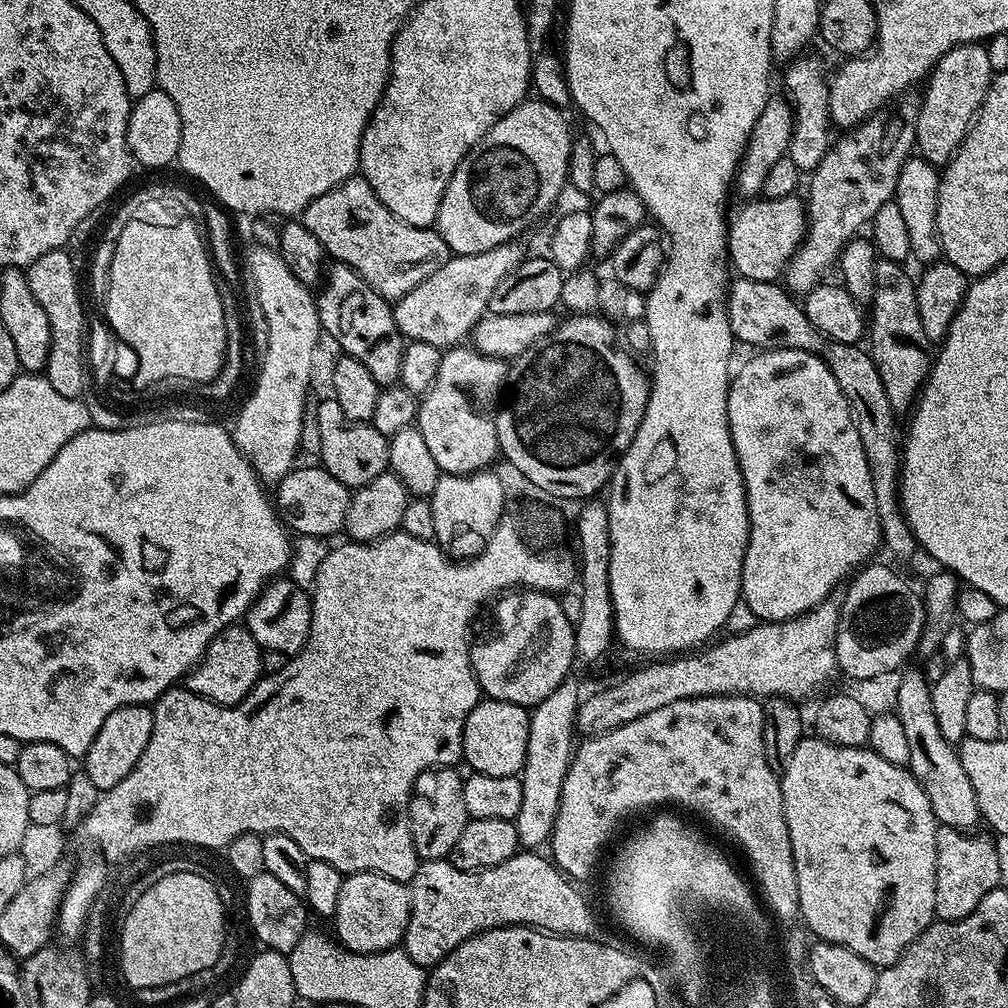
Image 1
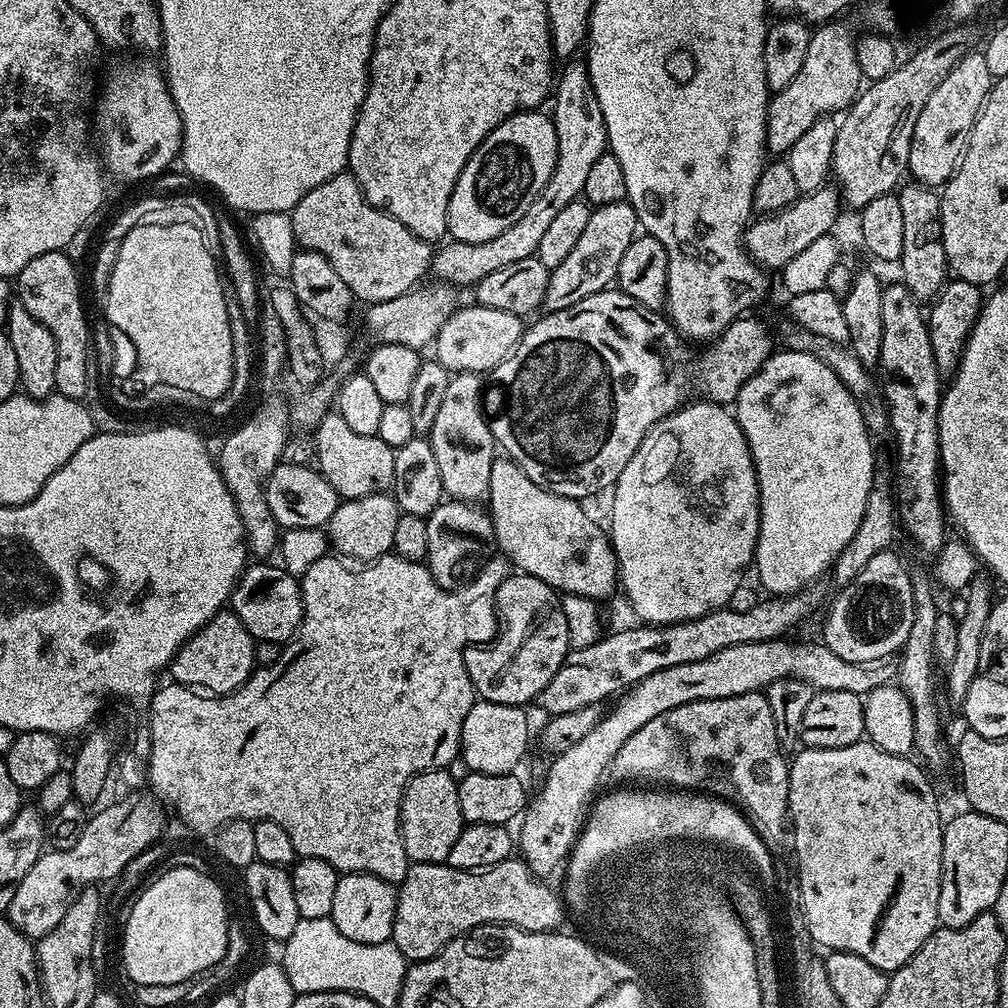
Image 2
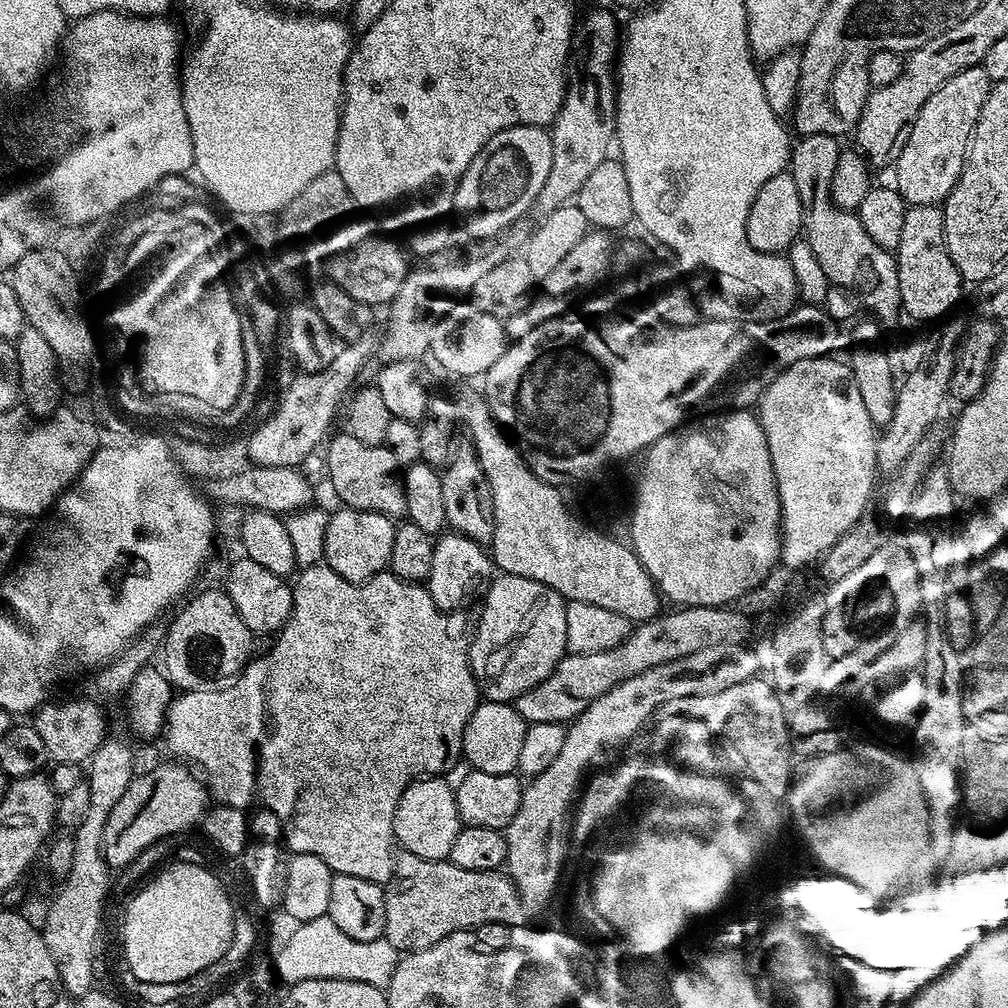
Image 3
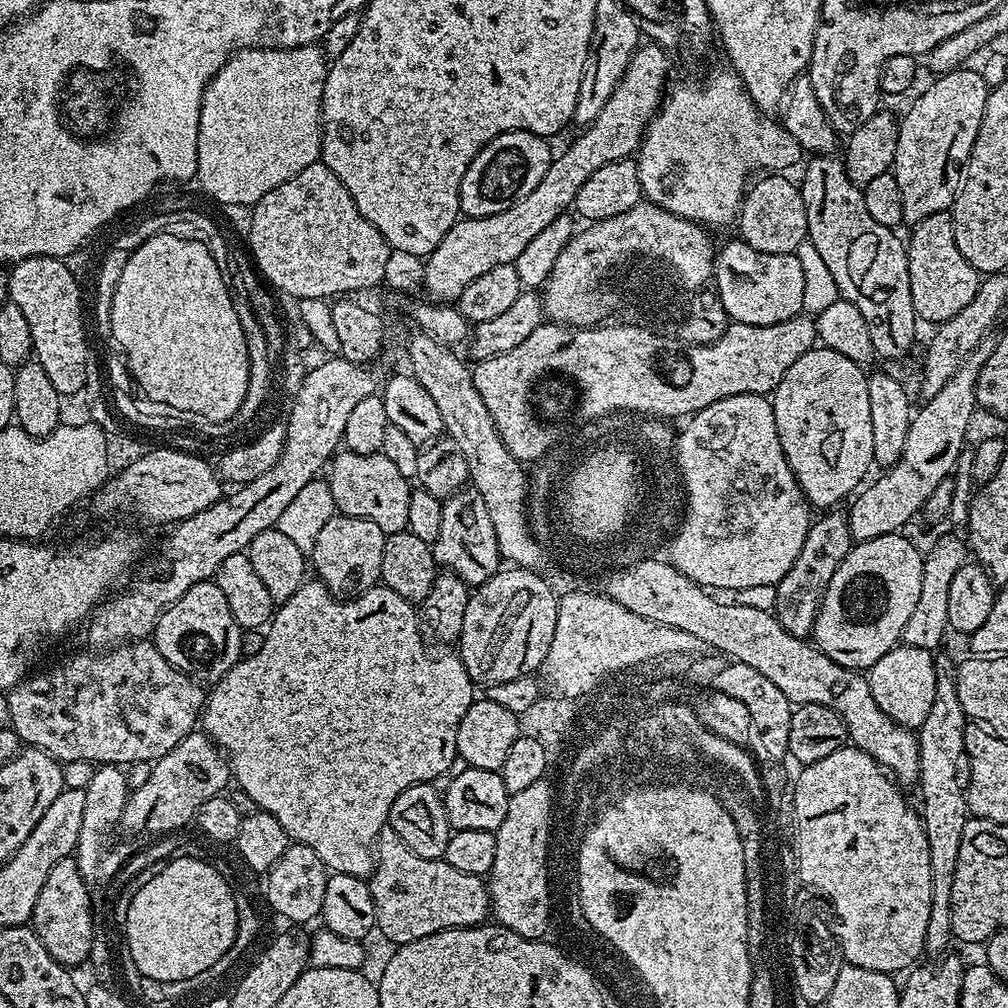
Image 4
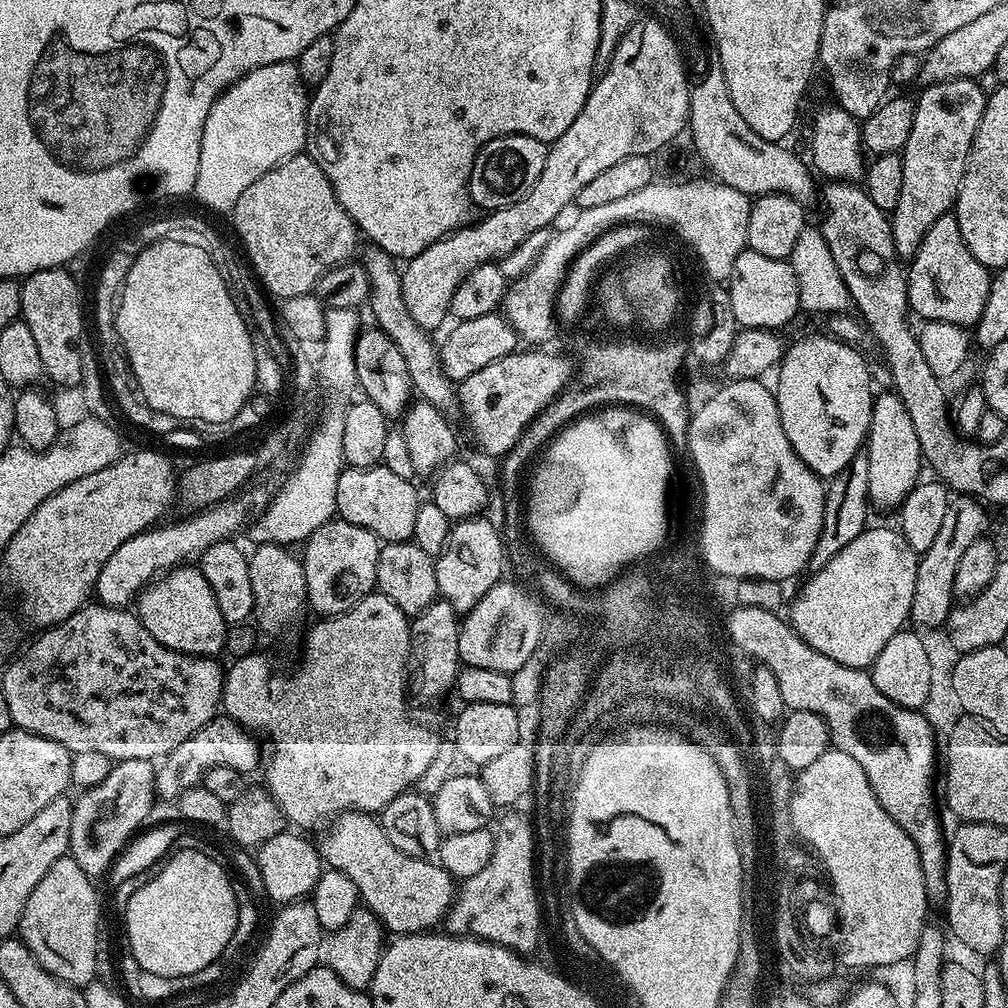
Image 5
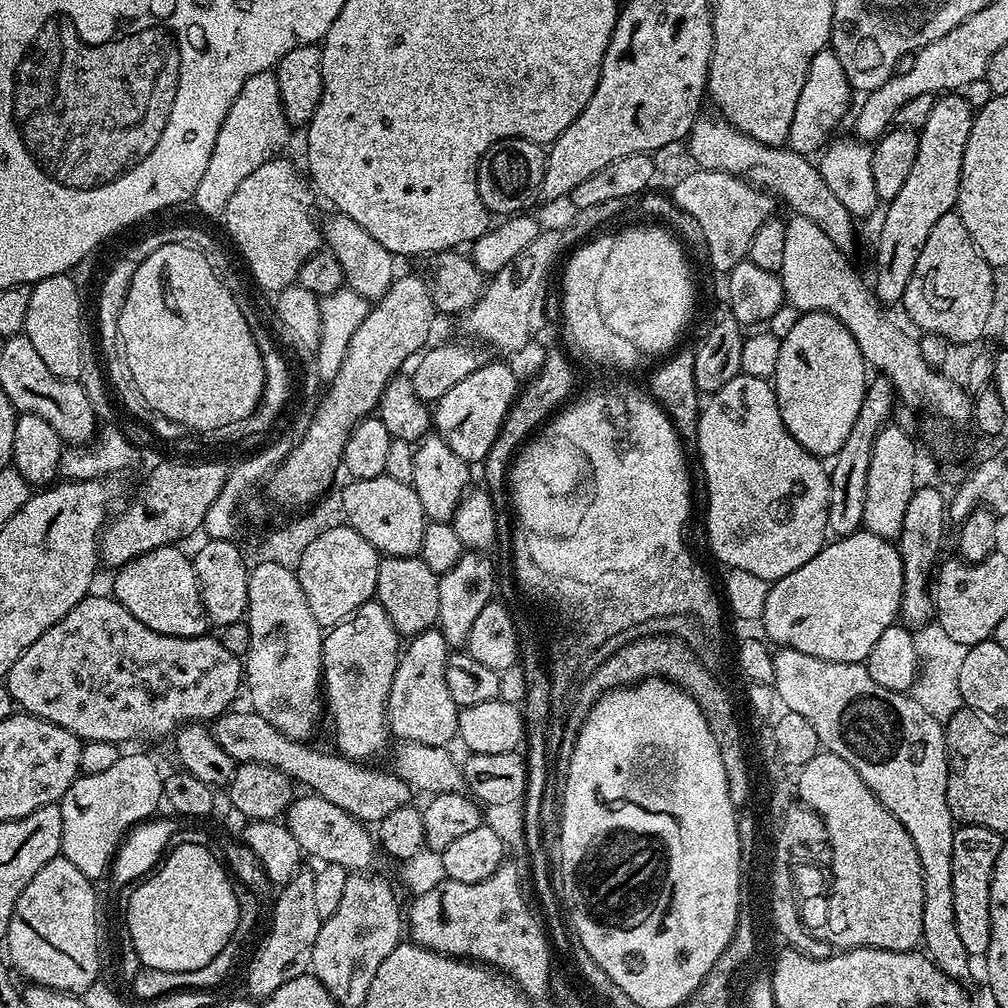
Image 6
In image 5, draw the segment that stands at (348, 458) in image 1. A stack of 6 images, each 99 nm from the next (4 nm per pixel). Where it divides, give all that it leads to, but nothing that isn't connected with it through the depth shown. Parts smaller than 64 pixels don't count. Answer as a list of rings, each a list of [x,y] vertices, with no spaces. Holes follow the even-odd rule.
[[[382,466],[345,467],[338,478],[338,494],[336,495],[336,510],[339,519],[370,530],[381,542],[393,544],[412,540],[414,518],[418,515],[422,503],[422,497],[416,493],[414,485],[412,480],[398,478],[398,474]]]

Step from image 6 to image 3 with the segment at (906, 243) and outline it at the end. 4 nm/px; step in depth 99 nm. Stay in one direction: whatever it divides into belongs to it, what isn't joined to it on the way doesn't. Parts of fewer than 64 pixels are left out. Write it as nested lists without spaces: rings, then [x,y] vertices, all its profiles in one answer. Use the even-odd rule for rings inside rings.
[[[977,66],[954,74],[954,78],[942,82],[942,86],[926,98],[926,106],[918,110],[894,165],[894,187],[902,194],[905,204],[943,205],[948,199],[964,169],[968,142],[992,85],[984,67]]]

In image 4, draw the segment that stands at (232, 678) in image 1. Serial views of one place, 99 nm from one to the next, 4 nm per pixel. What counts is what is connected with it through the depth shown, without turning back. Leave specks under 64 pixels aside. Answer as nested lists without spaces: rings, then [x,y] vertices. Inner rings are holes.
[[[203,580],[190,586],[178,602],[165,608],[156,623],[154,643],[158,653],[166,658],[170,666],[201,685],[211,686],[242,659],[240,635],[242,629],[234,614],[230,614],[230,605],[226,603],[222,590],[218,590],[212,580]]]

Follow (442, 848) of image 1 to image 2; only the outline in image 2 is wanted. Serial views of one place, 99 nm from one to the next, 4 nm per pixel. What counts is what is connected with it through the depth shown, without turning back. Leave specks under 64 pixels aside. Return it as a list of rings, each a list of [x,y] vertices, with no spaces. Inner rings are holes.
[[[448,770],[420,772],[404,787],[404,796],[400,800],[400,837],[411,863],[445,863],[454,842],[458,842],[458,834],[466,827],[462,806],[458,806],[458,780],[450,773]]]

